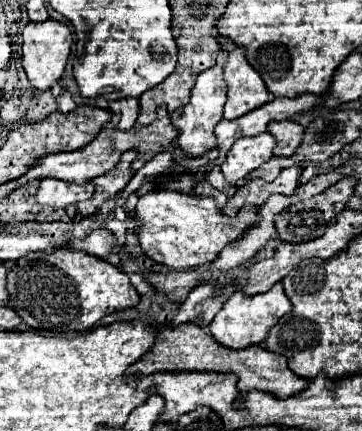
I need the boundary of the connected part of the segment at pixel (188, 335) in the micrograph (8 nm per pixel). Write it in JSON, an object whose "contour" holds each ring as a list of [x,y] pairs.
{"contour":[[[183,323],[179,327],[161,327],[157,333],[157,341],[155,345],[137,361],[133,363],[127,373],[173,373],[173,371],[217,371],[217,373],[235,373],[239,377],[239,391],[247,393],[247,391],[265,391],[275,395],[277,399],[283,397],[291,397],[295,393],[301,393],[309,381],[303,377],[297,377],[289,365],[287,359],[283,355],[271,353],[259,345],[251,345],[245,349],[227,349],[225,345],[221,347],[221,343],[217,343],[213,339],[213,335],[203,329],[203,327],[195,327],[191,323]]]}

